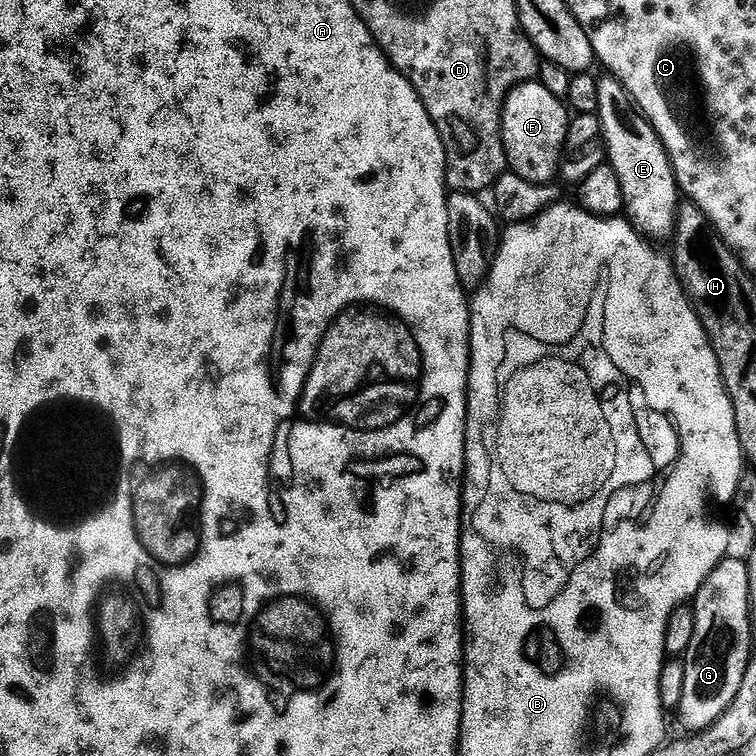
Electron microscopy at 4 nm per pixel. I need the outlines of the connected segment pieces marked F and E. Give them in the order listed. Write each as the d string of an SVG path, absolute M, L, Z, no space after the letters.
M529 82L513 88L504 103L504 117L500 119L500 133L511 172L518 174L518 178L526 178L526 182L551 185L562 168L569 123L570 112L565 101L550 94L542 83Z
M614 78L599 79L600 125L604 131L607 163L611 164L618 182L622 182L624 212L633 228L649 241L664 240L676 231L678 185L672 163L654 126L645 119L632 97Z

